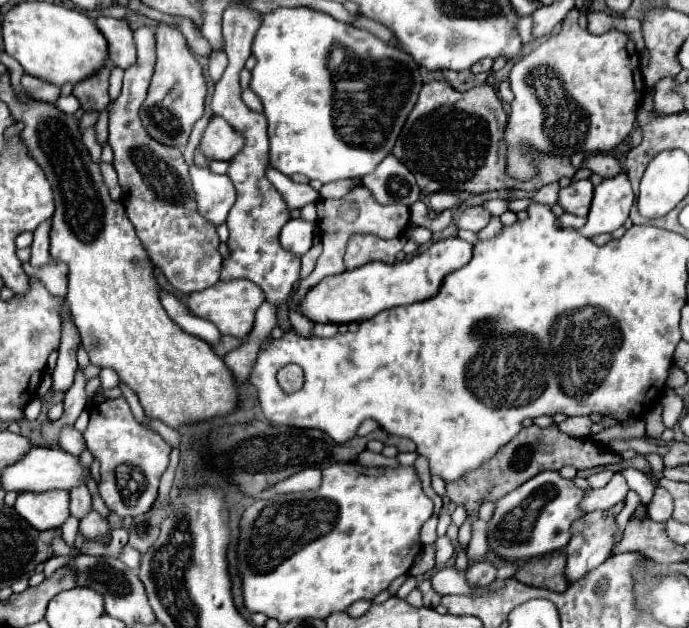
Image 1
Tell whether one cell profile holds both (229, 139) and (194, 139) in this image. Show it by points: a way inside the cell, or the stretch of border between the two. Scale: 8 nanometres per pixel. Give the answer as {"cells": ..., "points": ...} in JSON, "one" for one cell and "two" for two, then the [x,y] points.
{"cells":"two","points":[[197,151],[197,146],[201,142],[201,136],[203,136],[203,132],[205,132],[205,128],[207,128],[211,118]]}

